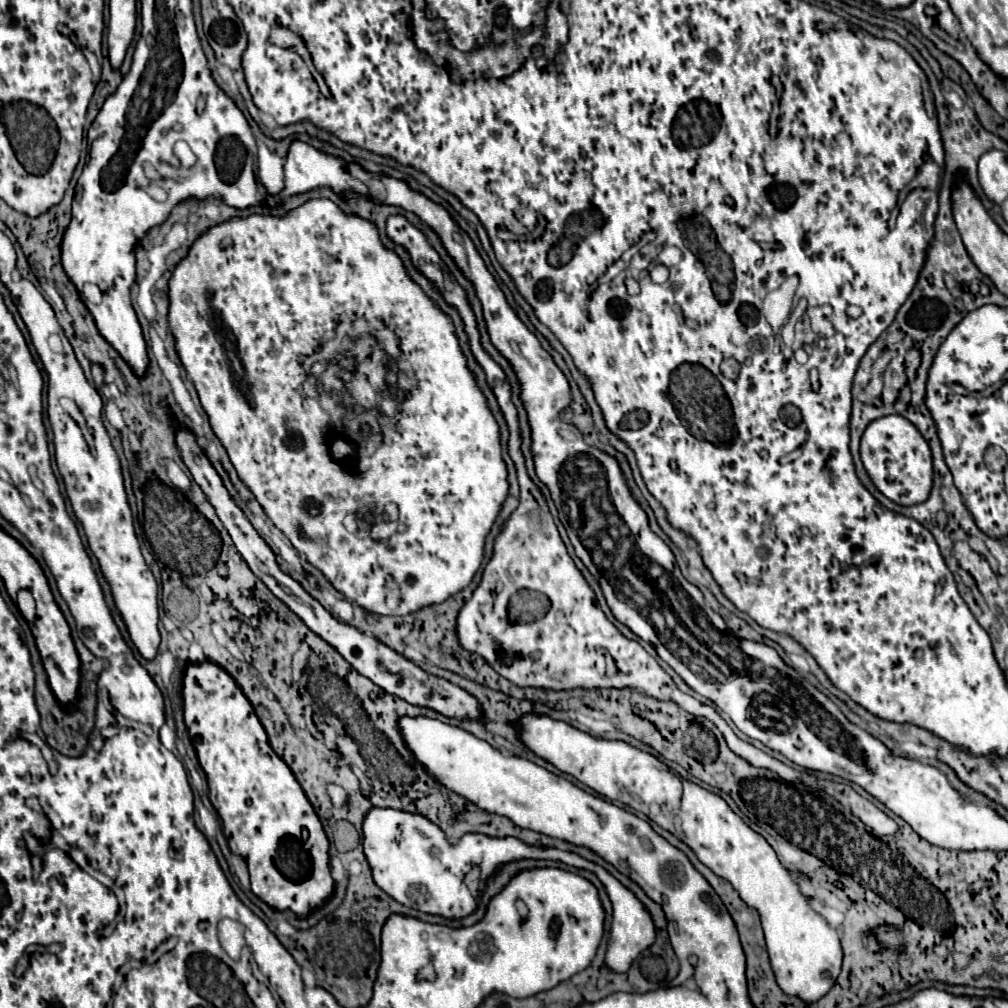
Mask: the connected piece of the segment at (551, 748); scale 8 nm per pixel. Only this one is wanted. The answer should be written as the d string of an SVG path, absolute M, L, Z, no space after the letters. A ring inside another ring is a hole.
M526 714L522 716L520 726L520 740L536 756L548 760L598 794L632 806L664 830L672 832L694 850L704 866L728 880L740 898L760 912L770 964L778 986L786 994L814 1002L832 988L842 964L842 948L836 930L808 906L798 884L790 880L790 872L780 864L770 844L750 830L720 796L682 780L656 756L626 742L592 738L566 722L548 716ZM654 806L658 806L656 814Z

